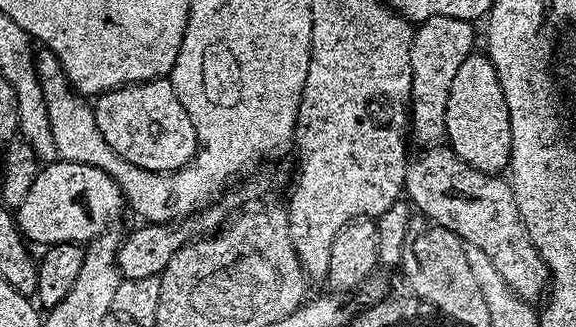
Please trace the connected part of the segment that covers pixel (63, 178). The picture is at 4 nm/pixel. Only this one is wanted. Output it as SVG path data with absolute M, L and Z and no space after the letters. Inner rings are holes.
M59 159L39 168L16 216L27 242L49 247L69 241L93 241L111 228L110 224L121 215L122 209L124 211L124 196L112 175L99 167Z

